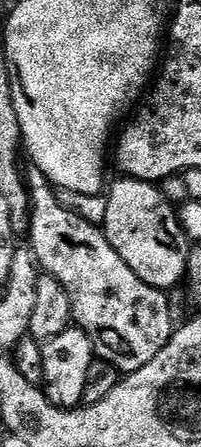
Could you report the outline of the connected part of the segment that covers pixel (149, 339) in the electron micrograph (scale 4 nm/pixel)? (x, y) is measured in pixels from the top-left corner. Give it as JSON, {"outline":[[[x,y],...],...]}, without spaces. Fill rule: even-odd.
{"outline":[[[27,169],[25,176],[30,187],[28,246],[35,263],[64,284],[74,313],[73,325],[92,340],[95,355],[123,375],[144,368],[144,364],[150,363],[156,352],[168,344],[176,329],[167,295],[144,284],[144,280],[120,260],[120,252],[112,248],[97,225],[62,207],[57,193],[40,171]]]}

